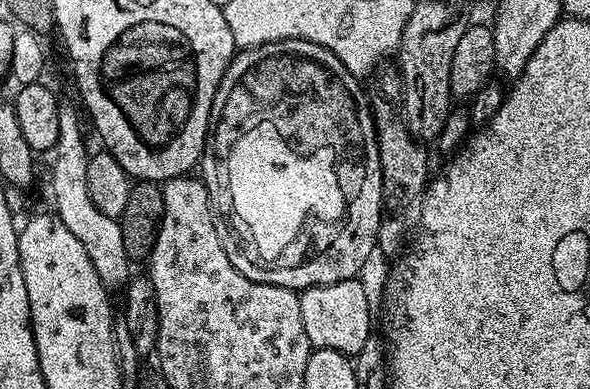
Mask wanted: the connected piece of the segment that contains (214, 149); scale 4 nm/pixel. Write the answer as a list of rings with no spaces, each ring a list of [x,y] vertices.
[[[277,39],[274,43],[265,43],[259,47],[241,48],[228,65],[212,101],[210,127],[206,131],[206,144],[200,160],[200,178],[210,198],[210,211],[214,214],[220,245],[224,245],[228,261],[232,261],[234,268],[244,277],[301,293],[308,287],[332,285],[336,281],[355,278],[359,274],[358,270],[369,261],[370,254],[375,254],[384,210],[382,174],[372,107],[368,95],[366,99],[358,83],[361,83],[359,78],[344,69],[340,57],[336,57],[324,45],[303,39]]]

